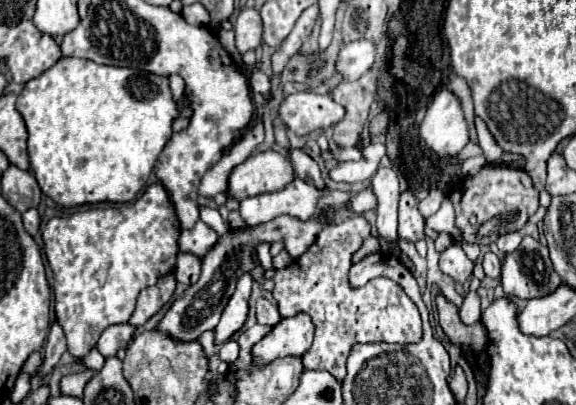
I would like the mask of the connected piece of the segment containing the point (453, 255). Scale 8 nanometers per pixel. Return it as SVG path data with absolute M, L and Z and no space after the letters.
M450 246L444 250L444 256L440 258L440 268L444 274L452 276L456 282L464 282L472 274L472 260L456 246Z

